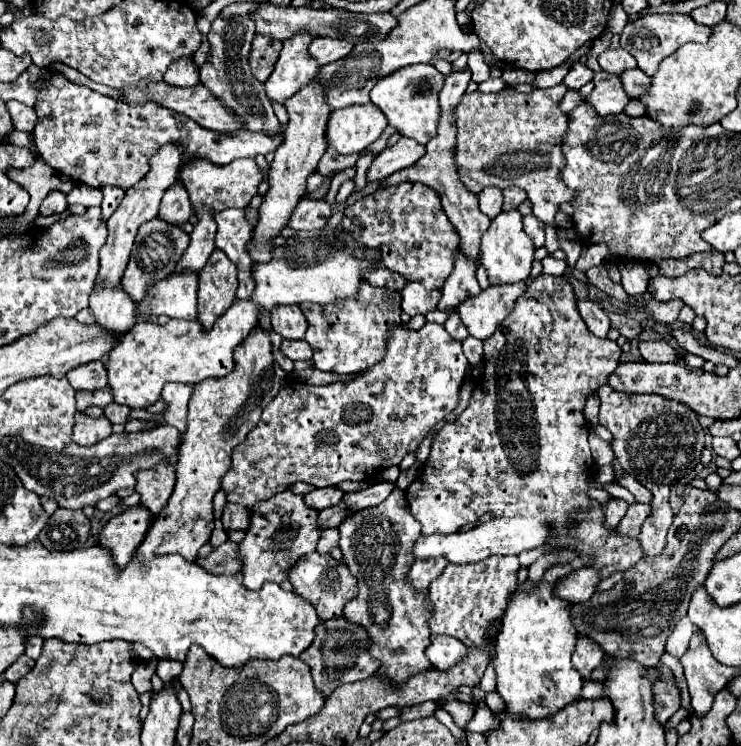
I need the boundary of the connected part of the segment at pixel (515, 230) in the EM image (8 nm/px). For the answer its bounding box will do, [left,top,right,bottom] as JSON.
[481,210,535,284]

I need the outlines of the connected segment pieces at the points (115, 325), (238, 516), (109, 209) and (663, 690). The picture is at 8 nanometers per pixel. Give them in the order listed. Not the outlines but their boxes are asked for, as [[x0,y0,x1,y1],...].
[[89,284,137,336],[221,504,249,532],[101,186,125,220],[653,682,679,724]]

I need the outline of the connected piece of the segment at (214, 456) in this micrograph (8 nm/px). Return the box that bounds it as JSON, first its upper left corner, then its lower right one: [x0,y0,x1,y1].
[137,328,287,560]

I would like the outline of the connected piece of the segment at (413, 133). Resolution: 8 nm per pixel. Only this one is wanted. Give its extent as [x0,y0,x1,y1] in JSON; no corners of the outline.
[371,64,443,144]

